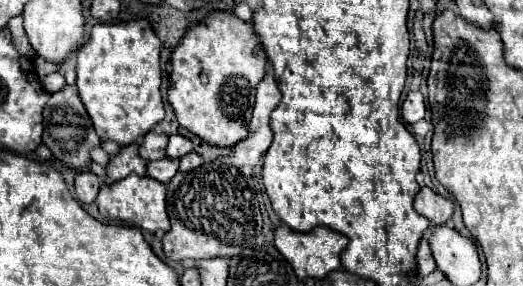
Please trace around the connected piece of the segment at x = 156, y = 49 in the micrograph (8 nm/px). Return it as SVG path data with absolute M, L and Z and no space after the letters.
M145 19L95 25L89 41L79 49L77 89L101 139L113 139L119 145L127 145L127 141L137 141L155 127L165 117L165 109L161 99L161 41L155 37L151 25Z

